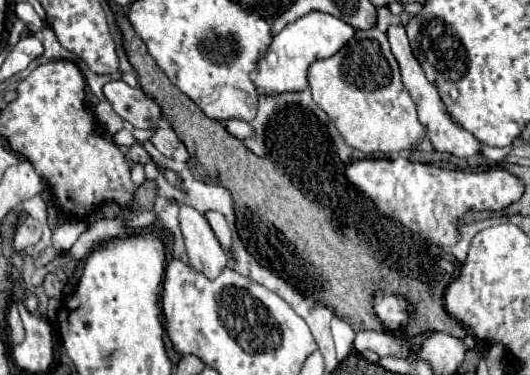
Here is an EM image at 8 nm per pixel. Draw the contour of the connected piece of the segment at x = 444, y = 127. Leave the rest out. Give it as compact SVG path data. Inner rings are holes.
M389 25L387 27L387 39L389 39L389 45L391 45L391 51L395 55L395 59L399 61L399 67L401 67L401 77L403 77L403 85L407 87L407 91L411 93L415 105L417 105L417 111L419 111L419 121L427 127L427 135L433 143L433 147L437 151L447 151L455 157L461 157L461 159L471 159L471 157L479 157L481 159L481 143L469 133L465 131L463 127L455 125L435 89L433 83L427 81L419 61L413 57L411 53L411 47L409 47L409 39L407 39L407 33L405 33L405 25Z

